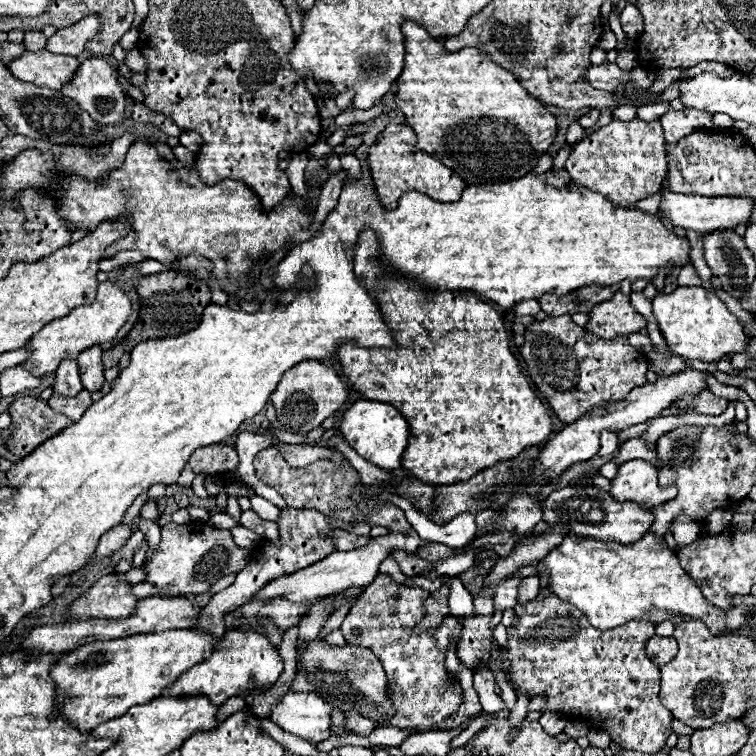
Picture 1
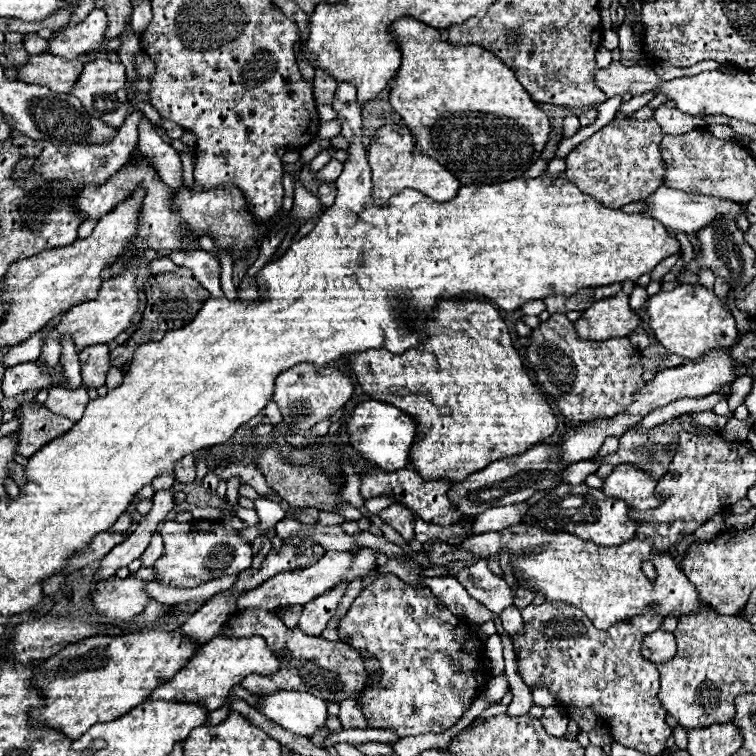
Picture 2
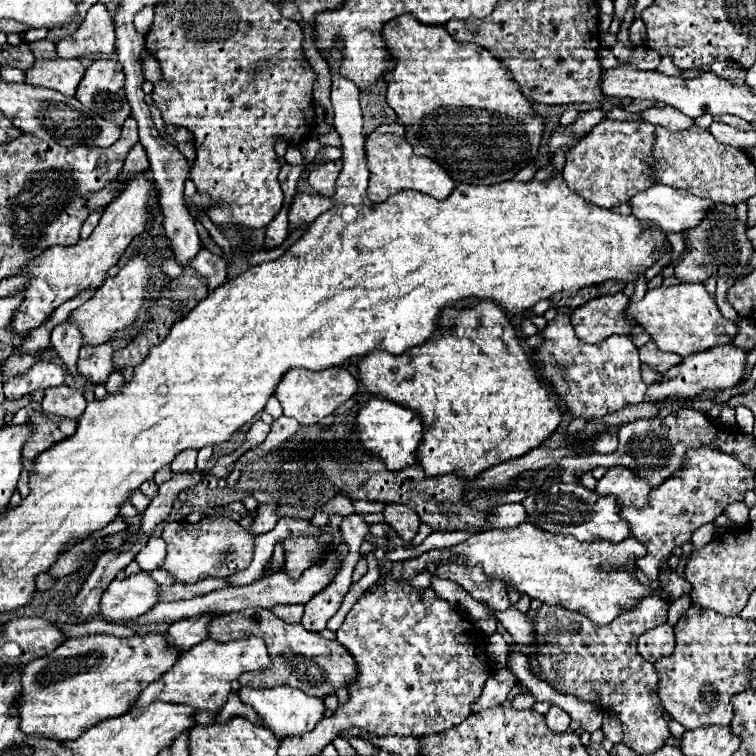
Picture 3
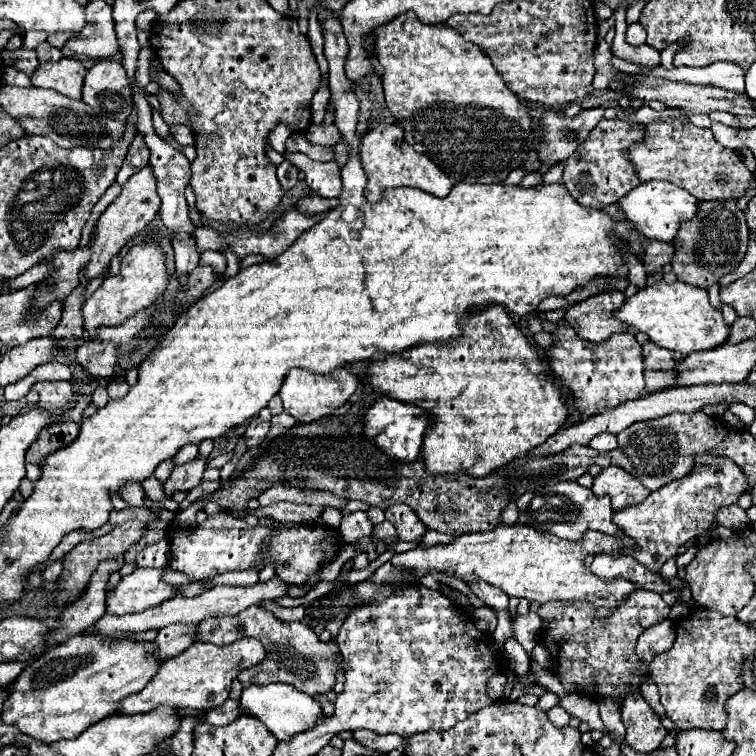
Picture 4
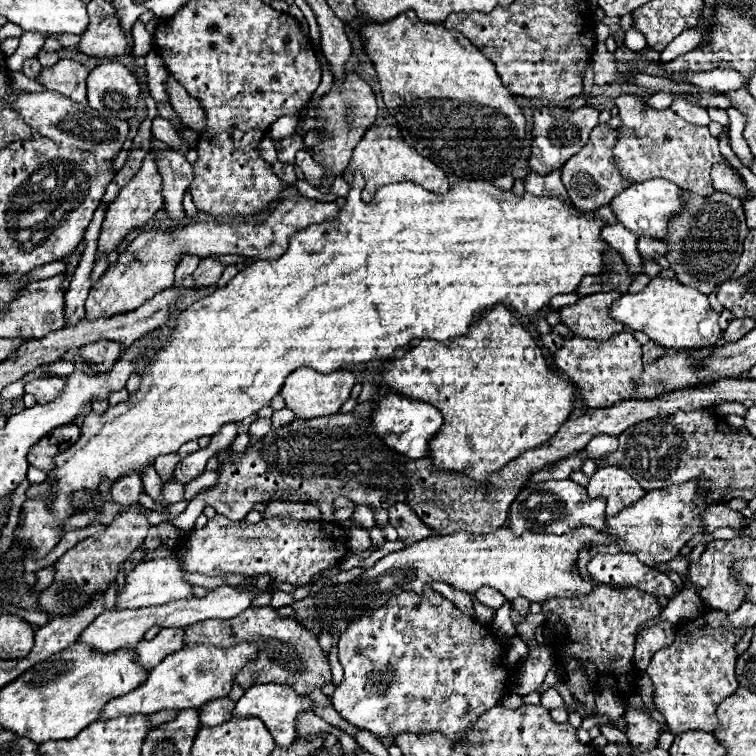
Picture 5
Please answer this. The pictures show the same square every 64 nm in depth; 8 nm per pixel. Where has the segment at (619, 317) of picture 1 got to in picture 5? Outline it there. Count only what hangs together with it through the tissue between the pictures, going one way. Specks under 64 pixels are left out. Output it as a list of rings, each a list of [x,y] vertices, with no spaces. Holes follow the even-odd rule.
[[[602,292],[584,296],[574,306],[560,308],[560,320],[580,338],[608,340],[612,334],[624,330],[622,324],[616,324],[616,320],[608,316],[608,308],[612,306],[612,300],[616,300],[616,296],[622,294]]]

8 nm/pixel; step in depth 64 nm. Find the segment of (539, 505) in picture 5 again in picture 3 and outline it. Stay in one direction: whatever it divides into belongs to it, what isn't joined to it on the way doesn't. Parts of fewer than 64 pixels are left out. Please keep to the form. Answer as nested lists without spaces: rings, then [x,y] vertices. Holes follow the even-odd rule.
[[[552,484],[546,492],[540,492],[536,496],[528,496],[522,500],[526,508],[526,522],[538,526],[540,530],[552,532],[552,534],[566,534],[576,536],[580,542],[584,540],[608,540],[608,542],[620,542],[626,540],[632,532],[630,526],[620,520],[622,508],[614,504],[612,496],[596,496],[594,490],[584,488],[582,484]]]

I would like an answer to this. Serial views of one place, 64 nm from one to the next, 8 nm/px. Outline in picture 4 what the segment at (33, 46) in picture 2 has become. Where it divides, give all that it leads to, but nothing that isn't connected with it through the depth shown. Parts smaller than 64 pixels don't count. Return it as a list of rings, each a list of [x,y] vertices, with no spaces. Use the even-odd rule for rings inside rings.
[[[42,42],[36,46],[36,54],[40,62],[58,62],[62,58],[62,52],[54,46],[50,46],[48,42]]]

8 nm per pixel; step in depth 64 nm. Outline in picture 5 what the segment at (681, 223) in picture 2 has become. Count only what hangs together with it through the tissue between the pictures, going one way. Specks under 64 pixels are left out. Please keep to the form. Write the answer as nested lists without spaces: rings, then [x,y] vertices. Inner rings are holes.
[[[652,178],[646,180],[642,184],[632,184],[630,188],[626,188],[624,192],[620,192],[612,202],[610,202],[618,222],[628,228],[630,232],[638,234],[638,236],[652,236],[662,240],[666,236],[666,228],[668,228],[668,220],[672,220],[672,216],[678,210],[684,210],[684,202],[682,202],[682,190],[664,180],[664,178]]]

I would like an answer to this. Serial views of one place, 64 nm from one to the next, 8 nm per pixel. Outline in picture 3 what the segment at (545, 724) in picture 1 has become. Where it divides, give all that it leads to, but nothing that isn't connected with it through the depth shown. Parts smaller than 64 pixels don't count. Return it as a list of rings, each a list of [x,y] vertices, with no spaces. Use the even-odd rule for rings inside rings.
[[[554,705],[550,706],[550,710],[544,714],[544,718],[546,718],[546,726],[548,726],[550,730],[554,730],[556,734],[566,732],[571,723],[570,716],[568,716],[562,708]]]

